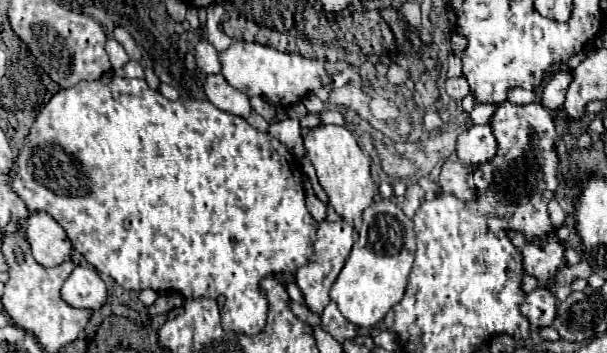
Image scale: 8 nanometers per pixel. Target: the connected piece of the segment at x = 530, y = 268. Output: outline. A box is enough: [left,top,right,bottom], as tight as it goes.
[510,232,566,288]

